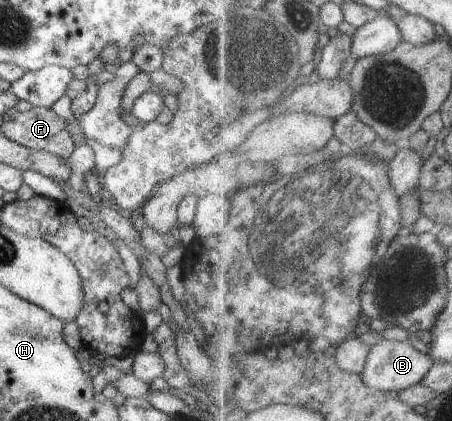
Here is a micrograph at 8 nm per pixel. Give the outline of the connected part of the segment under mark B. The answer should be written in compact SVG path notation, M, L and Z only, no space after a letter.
M385 338L373 345L363 377L370 387L382 391L401 392L424 382L435 363L430 354L421 353L411 342L392 341Z

